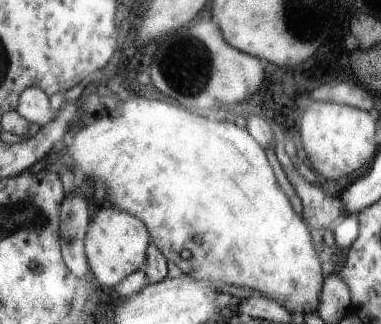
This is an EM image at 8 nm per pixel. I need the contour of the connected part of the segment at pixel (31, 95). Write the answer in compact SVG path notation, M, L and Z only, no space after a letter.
M30 87L20 95L17 113L29 124L36 123L41 127L48 124L56 116L49 104L49 97L38 87Z

